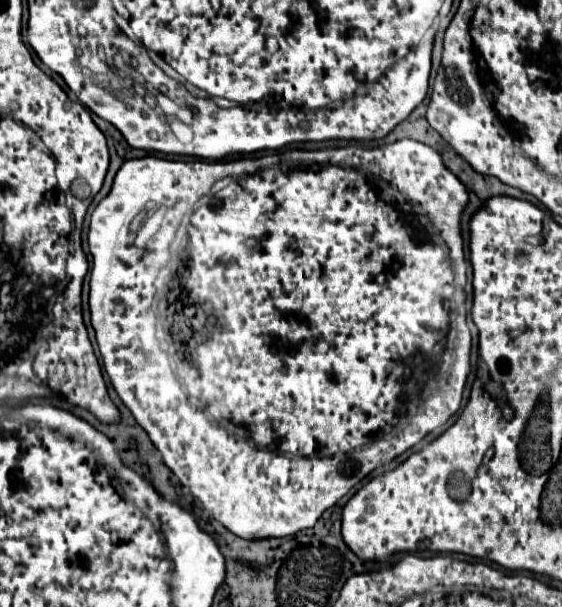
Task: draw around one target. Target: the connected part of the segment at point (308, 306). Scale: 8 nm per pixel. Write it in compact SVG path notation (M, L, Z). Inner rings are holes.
M403 139L403 141L395 141L395 143L393 143L393 145L385 145L385 147L357 147L357 145L347 145L347 147L331 147L331 149L321 149L321 151L301 151L301 149L289 149L289 151L285 151L285 153L275 153L275 155L267 155L267 157L261 157L261 159L235 159L235 161L231 161L231 163L227 163L227 161L203 161L203 159L193 159L193 161L169 161L169 159L159 159L159 157L143 157L143 159L131 159L131 161L125 161L125 163L123 163L123 165L121 165L121 169L119 169L119 171L117 171L117 175L115 175L115 181L113 181L113 187L111 187L111 191L109 191L109 195L107 195L107 197L105 197L105 199L103 199L103 201L101 201L101 203L99 203L99 205L97 205L97 207L95 207L95 211L93 211L93 215L91 215L91 225L89 225L89 235L87 235L87 241L89 241L89 251L91 251L91 255L93 255L93 269L91 269L91 283L89 283L89 285L91 285L91 293L89 293L89 309L91 309L91 325L93 325L93 329L95 329L95 335L97 335L97 345L99 345L99 351L101 351L101 357L103 357L103 363L105 363L105 371L107 371L107 375L109 375L109 379L111 379L111 383L113 383L113 387L115 387L115 391L117 391L117 395L119 395L119 397L121 397L121 401L123 401L123 403L125 403L125 405L127 405L127 407L129 407L129 409L131 409L131 413L133 413L133 415L135 415L135 419L137 419L137 423L139 423L139 425L141 425L141 427L143 427L143 429L145 429L145 431L147 431L147 433L149 433L149 437L151 437L151 441L153 441L153 445L155 445L155 449L157 449L157 451L159 451L159 453L161 453L161 455L163 455L163 461L165 461L165 465L167 465L167 467L169 467L169 469L171 469L171 471L173 471L173 473L175 473L175 475L177 475L177 479L179 479L179 481L181 481L181 485L185 485L185 487L189 487L189 489L191 489L191 493L193 493L193 495L195 495L195 497L197 497L197 499L199 499L199 503L201 503L201 505L203 505L203 509L207 509L207 511L209 511L209 513L211 513L211 515L213 515L213 517L215 517L215 519L217 519L217 521L219 521L219 523L221 523L221 525L225 525L225 527L227 527L227 529L229 529L229 531L233 531L233 533L235 533L235 535L239 535L239 537L245 537L245 539L261 539L261 537L285 537L285 535L295 535L295 533L297 533L297 531L301 531L301 529L307 529L307 527L313 527L313 525L315 525L315 521L317 521L317 519L319 519L319 517L321 517L321 513L323 513L323 511L325 511L325 509L329 509L329 507L333 507L333 505L335 505L335 503L337 503L337 501L339 501L339 499L341 499L341 497L343 497L343 495L347 495L347 493L349 493L349 489L353 489L353 487L355 487L355 485L357 485L357 483L359 483L359 481L361 481L361 479L363 479L363 477L367 477L367 475L369 475L369 473L371 473L371 471L373 471L373 469L375 469L375 467L377 467L377 465L383 465L383 463L387 463L387 461L389 461L389 459L393 459L393 457L397 457L397 455L401 455L401 453L403 453L403 451L407 451L407 449L411 449L411 447L413 447L413 445L417 445L417 443L419 443L419 441L421 441L421 439L423 439L423 437L425 437L425 435L427 435L427 433L429 433L429 431L433 431L433 429L437 429L437 427L439 427L439 425L441 425L441 423L445 423L445 421L447 421L447 419L449 419L449 417L451 417L451 415L453 415L453 413L455 413L455 411L457 411L457 409L459 409L459 403L461 403L461 393L463 393L463 385L465 385L465 379L467 379L467 375L469 375L469 369L471 369L471 367L469 367L469 349L471 349L471 340L472 340L472 339L471 339L471 338L472 338L472 337L471 337L471 333L470 333L470 329L469 329L469 327L468 327L468 325L467 325L467 321L466 321L466 316L467 316L467 313L468 313L468 309L467 309L467 306L466 306L466 293L465 293L465 286L466 286L466 284L467 284L467 282L466 282L466 283L465 283L465 281L467 281L467 275L466 275L466 272L467 272L467 267L468 267L468 262L467 262L467 261L466 261L466 259L465 259L465 256L464 256L464 252L463 252L463 239L462 239L462 235L461 235L461 231L459 231L459 217L461 217L461 211L463 211L463 207L465 207L465 203L467 203L467 189L465 189L465 185L463 185L463 183L461 183L461 181L459 181L459 179L457 179L457 177L455 177L455 175L453 175L453 173L451 173L451 171L449 171L449 169L447 169L447 167L445 167L445 165L443 165L443 161L441 161L441 155L439 155L439 153L437 153L437 151L435 151L435 149L431 149L431 147L427 147L427 145L423 145L423 143L419 143L419 141L413 141L413 139ZM149 201L153 201L153 205L151 205L151 209L153 209L153 211L155 211L155 235L153 235L153 237L151 237L151 239L149 239L149 241L147 241L147 243L141 243L141 245L137 245L137 243L135 243L135 235L137 235L137 233L139 233L139 229L141 229L141 227L131 227L131 223L133 223L133 219L135 219L135 217L137 217L137 215L139 215L139 213L143 213L143 219L147 219L147 217L149 217L149 215L151 215L151 213L153 213L153 211L149 211ZM187 291L191 291L191 295L197 295L197 297L195 297L195 303L199 303L199 313L198 313L198 316L197 316L197 318L200 318L200 317L201 317L201 316L200 316L200 315L202 315L202 314L203 314L203 320L192 320L192 324L191 324L191 325L187 325ZM283 319L299 319L299 323L311 323L311 331L295 331L295 327L291 327L291 323L283 323ZM209 323L215 323L215 331L213 331L213 329L207 329L207 325L209 325ZM429 331L431 331L431 357L429 357L429 351L427 351L427 343L425 343L425 337L427 337L427 333L429 333ZM449 333L450 333L450 343L451 343L451 344L450 344L450 347L451 347L451 371L450 371L450 374L451 374L451 379L449 379L449 376L450 376L450 374L449 374L449 375L448 375L448 376L446 376L446 377L445 377L445 375L443 375L443 371L441 371L441 365L443 365L443 361L445 361L445 355L443 355L443 353L445 353L445 351L447 351L447 347L449 347L449 341L447 341L447 335L449 335ZM179 337L182 337L182 338L183 338L183 337L185 337L185 342L179 342ZM417 403L421 403L421 407L419 407L419 415L415 415L415 419L407 419L407 423L405 423L405 427L403 427L403 429L399 429L399 427L397 427L397 429L395 429L395 431L393 431L393 433L391 433L391 435L383 435L383 433L379 433L379 435L377 435L377 437L375 437L375 435L373 435L373 437L371 437L371 443L367 443L367 433L377 433L377 431L379 431L379 429L385 429L385 427L389 427L389 425L395 425L395 423L397 423L397 417L399 417L399 415L405 415L405 413L409 413L409 411L411 411L411 409L415 409L415 407L417 407ZM267 421L271 421L271 423L272 423L272 424L271 424L271 426L270 426L270 427L267 427L267 431L269 431L269 433L271 433L271 430L272 430L272 433L273 433L273 434L274 434L274 440L275 440L275 431L274 431L274 429L275 429L275 425L274 425L274 424L273 424L273 423L274 423L274 421L277 421L277 445L275 445L275 447L273 447L273 445L271 445L271 447L263 447L263 449L259 449L259 447L258 447L258 446L257 446L257 444L256 444L256 443L257 443L257 441L255 441L255 442L252 442L252 441L253 441L253 439L252 439L252 438L251 438L251 434L250 434L250 431L249 431L249 430L248 430L248 428L247 428L247 424L251 424L251 431L253 431L253 429L255 429L255 431L257 431L257 429L259 429L259 427L261 427L261 429L265 429L265 423L267 423Z

